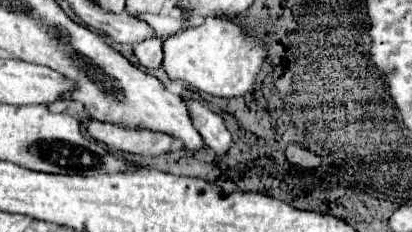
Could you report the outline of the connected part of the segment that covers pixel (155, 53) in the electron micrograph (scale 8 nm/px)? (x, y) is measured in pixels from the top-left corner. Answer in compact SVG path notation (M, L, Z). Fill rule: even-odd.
M151 37L141 41L141 45L135 47L135 55L139 63L147 69L157 69L163 61L163 39L165 37Z

